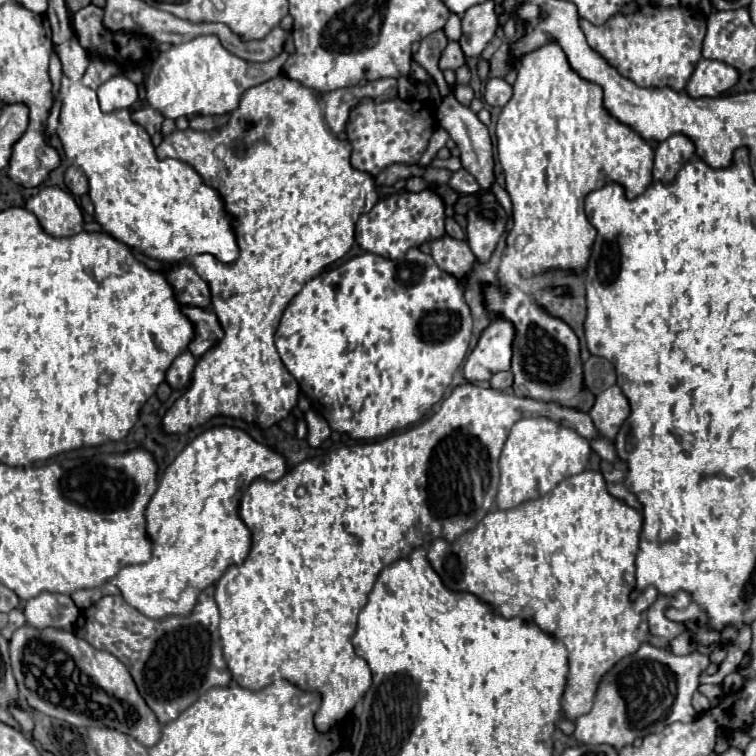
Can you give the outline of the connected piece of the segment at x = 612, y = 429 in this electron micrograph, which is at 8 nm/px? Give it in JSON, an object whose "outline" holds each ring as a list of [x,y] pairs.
{"outline":[[[613,385],[597,395],[595,405],[591,407],[589,415],[595,423],[595,429],[603,437],[613,439],[617,435],[621,423],[629,415],[629,403],[627,403],[625,395],[621,393],[621,389],[617,385]]]}

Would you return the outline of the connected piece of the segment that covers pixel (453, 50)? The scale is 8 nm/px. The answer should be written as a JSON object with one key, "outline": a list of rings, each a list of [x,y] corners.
{"outline":[[[449,41],[449,45],[445,47],[441,59],[439,59],[439,69],[441,71],[447,71],[447,69],[459,69],[461,65],[465,63],[465,57],[463,57],[463,51],[459,47],[459,43],[455,41]]]}

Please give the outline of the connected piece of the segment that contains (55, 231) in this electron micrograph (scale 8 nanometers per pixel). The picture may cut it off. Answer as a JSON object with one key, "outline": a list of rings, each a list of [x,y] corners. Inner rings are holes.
{"outline":[[[43,187],[35,197],[31,197],[27,201],[25,207],[31,213],[35,213],[43,231],[53,235],[53,237],[71,237],[71,235],[77,235],[77,233],[83,231],[83,213],[81,213],[81,209],[77,207],[73,195],[59,189],[59,187]]]}

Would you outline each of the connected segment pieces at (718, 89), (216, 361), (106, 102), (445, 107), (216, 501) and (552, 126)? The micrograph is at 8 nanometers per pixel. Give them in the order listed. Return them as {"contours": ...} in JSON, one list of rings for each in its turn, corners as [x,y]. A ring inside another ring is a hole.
{"contours":[[[[701,59],[687,83],[691,97],[719,97],[729,91],[739,79],[739,71],[727,63]]],[[[283,75],[245,91],[227,125],[213,131],[185,129],[167,135],[157,147],[157,157],[173,157],[191,165],[209,187],[219,191],[225,211],[233,217],[231,225],[241,249],[235,263],[221,263],[209,253],[193,255],[189,259],[209,285],[211,307],[215,309],[225,335],[215,347],[199,357],[189,389],[165,413],[161,429],[167,435],[187,433],[217,415],[235,417],[261,429],[269,429],[295,409],[299,397],[299,383],[283,367],[273,343],[275,325],[279,325],[285,307],[303,285],[351,249],[359,215],[371,211],[379,199],[375,181],[371,175],[351,167],[351,145],[337,139],[327,129],[323,121],[323,105],[317,95]]],[[[115,75],[97,89],[97,95],[101,111],[105,113],[115,109],[127,109],[133,107],[133,103],[137,101],[137,85],[125,75]]],[[[453,93],[447,99],[443,99],[439,106],[439,123],[451,135],[451,139],[457,143],[457,147],[461,151],[463,167],[477,179],[481,189],[489,189],[493,183],[493,147],[491,147],[491,137],[489,137],[487,127],[477,119],[477,115],[469,107],[463,107],[453,97]]],[[[213,427],[201,433],[165,469],[159,487],[145,509],[147,537],[153,545],[151,559],[141,565],[125,565],[109,583],[121,591],[121,597],[133,609],[149,619],[161,621],[169,615],[189,615],[199,593],[215,585],[231,565],[241,565],[251,549],[251,531],[237,513],[243,491],[257,479],[277,481],[283,475],[285,459],[269,447],[253,441],[245,431],[233,427]]],[[[557,43],[525,55],[517,67],[513,97],[503,107],[497,121],[497,157],[505,173],[505,189],[513,203],[513,227],[507,233],[501,261],[509,261],[521,277],[529,279],[555,269],[585,273],[597,231],[583,211],[585,197],[609,183],[619,183],[627,199],[641,195],[653,181],[653,149],[631,127],[619,123],[603,109],[603,91],[595,83],[583,81],[567,63]]]]}

